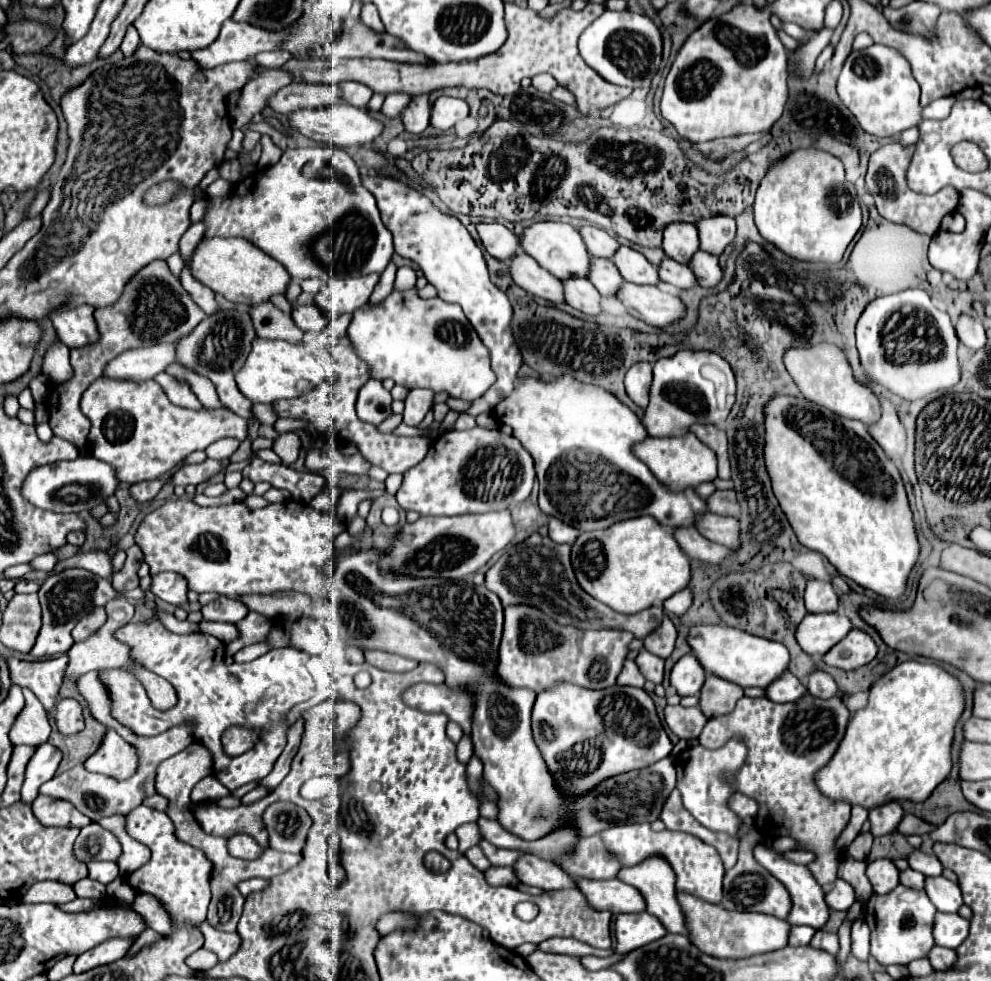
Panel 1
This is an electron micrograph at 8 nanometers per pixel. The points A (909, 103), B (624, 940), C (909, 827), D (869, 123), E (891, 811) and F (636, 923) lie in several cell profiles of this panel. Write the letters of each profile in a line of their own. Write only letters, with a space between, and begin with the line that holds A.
A D
B F
C
E

